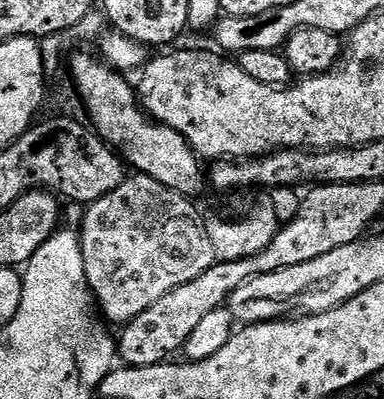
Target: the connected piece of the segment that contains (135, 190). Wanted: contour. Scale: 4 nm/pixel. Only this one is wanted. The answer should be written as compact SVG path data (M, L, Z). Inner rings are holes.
M130 175L116 191L108 191L100 200L92 202L83 212L80 222L82 254L84 255L84 275L90 284L90 291L100 310L101 316L111 326L127 325L136 315L141 315L152 307L168 291L192 283L192 279L204 275L216 260L208 239L205 216L198 214L195 202L184 193L177 193L164 183L151 177Z

